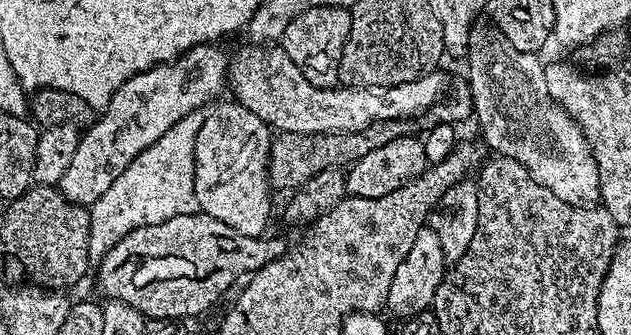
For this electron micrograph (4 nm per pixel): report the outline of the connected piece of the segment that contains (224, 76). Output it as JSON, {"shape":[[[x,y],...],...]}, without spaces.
{"shape":[[[215,43],[193,46],[174,62],[162,63],[145,73],[135,74],[121,85],[94,125],[86,128],[80,136],[69,169],[57,185],[62,195],[67,200],[90,207],[107,192],[129,163],[164,135],[169,127],[187,113],[202,110],[218,100],[219,93],[226,88],[230,66],[228,54],[218,47]]]}

